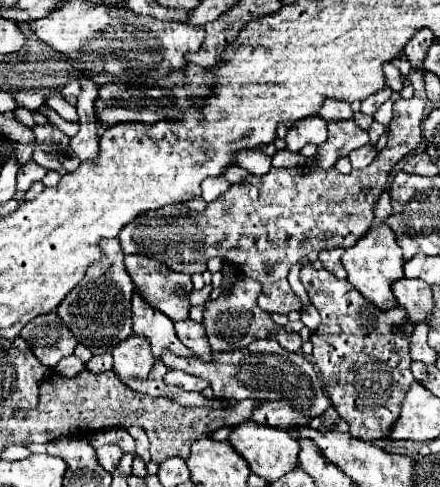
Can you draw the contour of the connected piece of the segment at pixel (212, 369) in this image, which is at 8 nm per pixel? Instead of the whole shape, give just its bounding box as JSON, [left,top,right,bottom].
[161,339,329,417]

